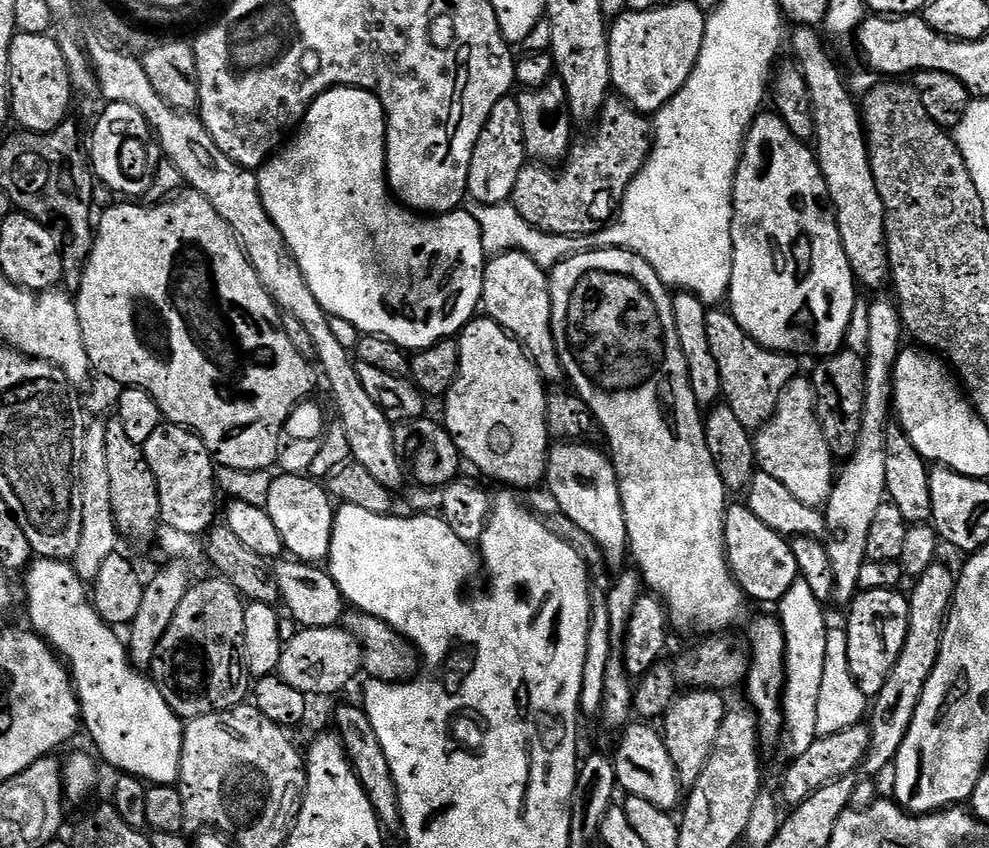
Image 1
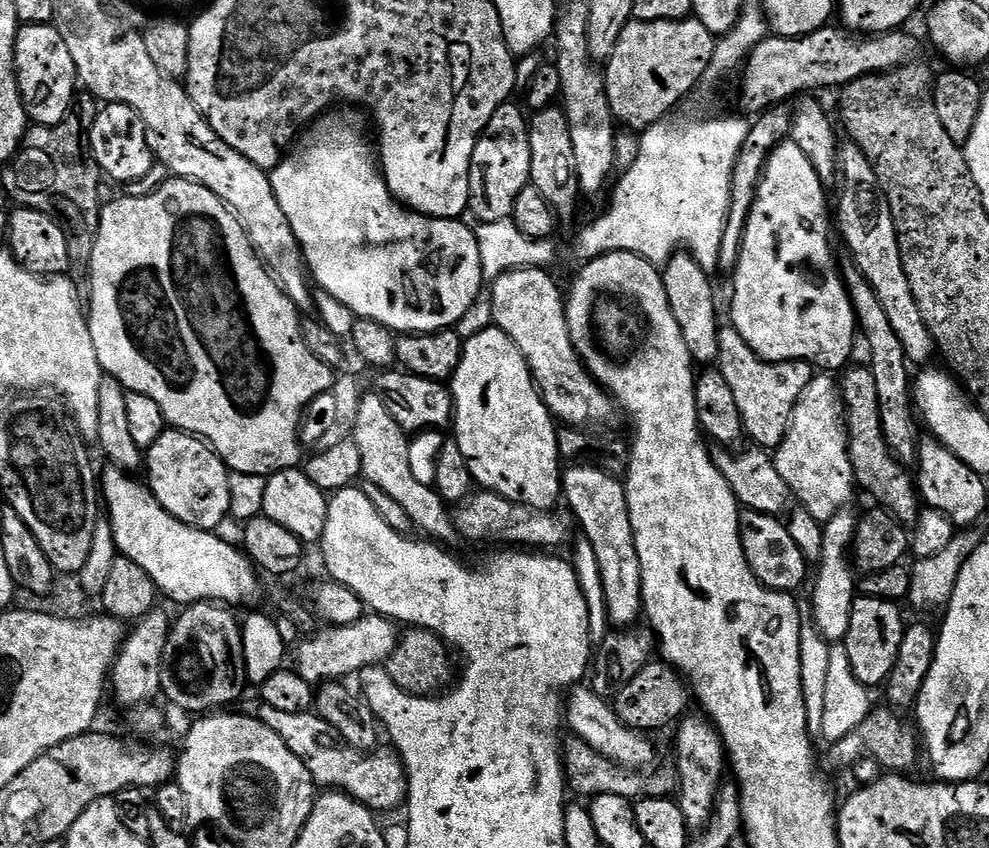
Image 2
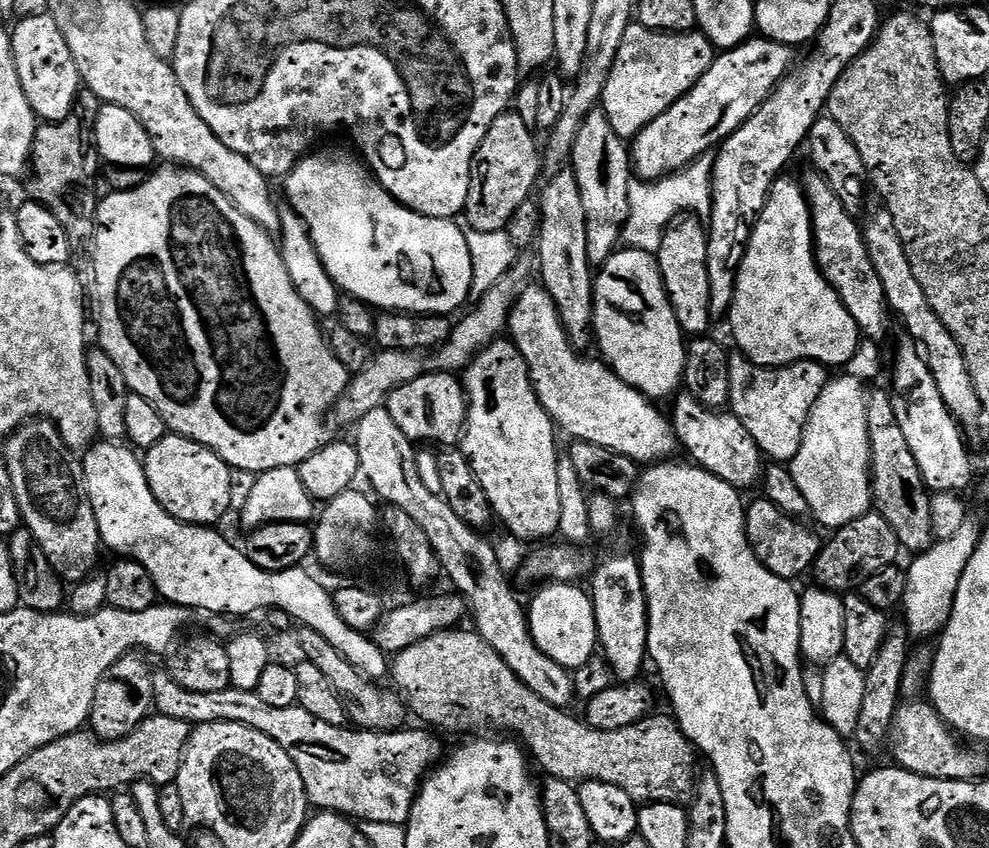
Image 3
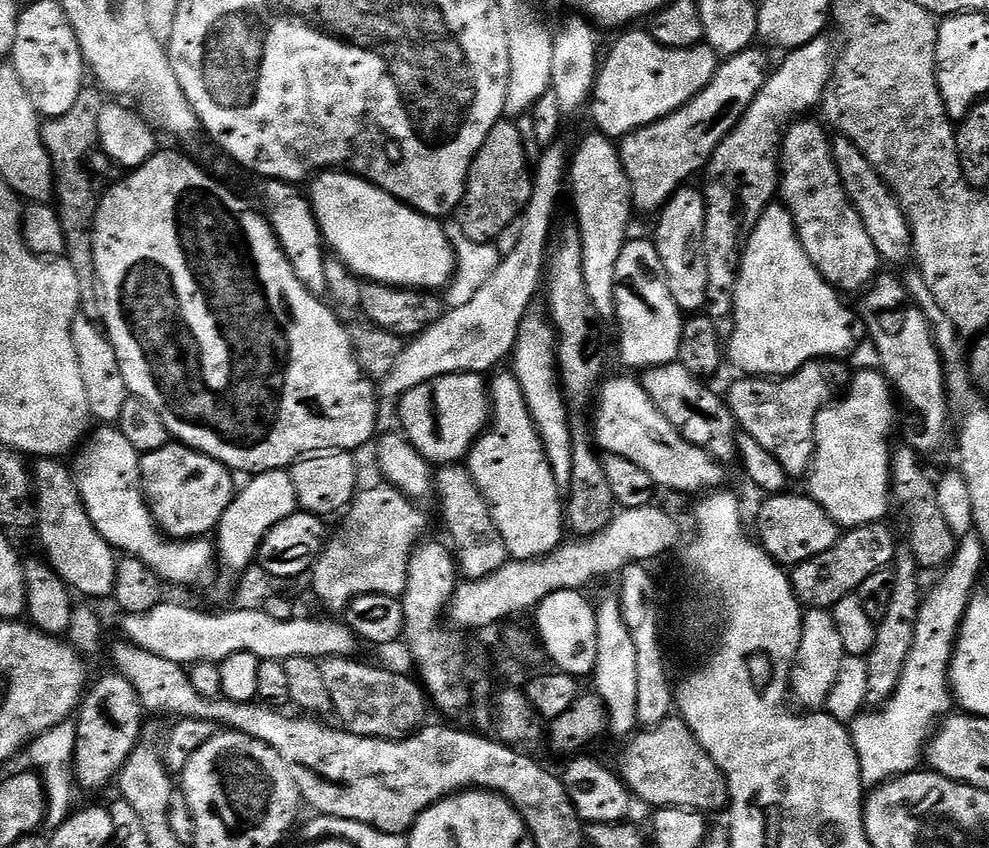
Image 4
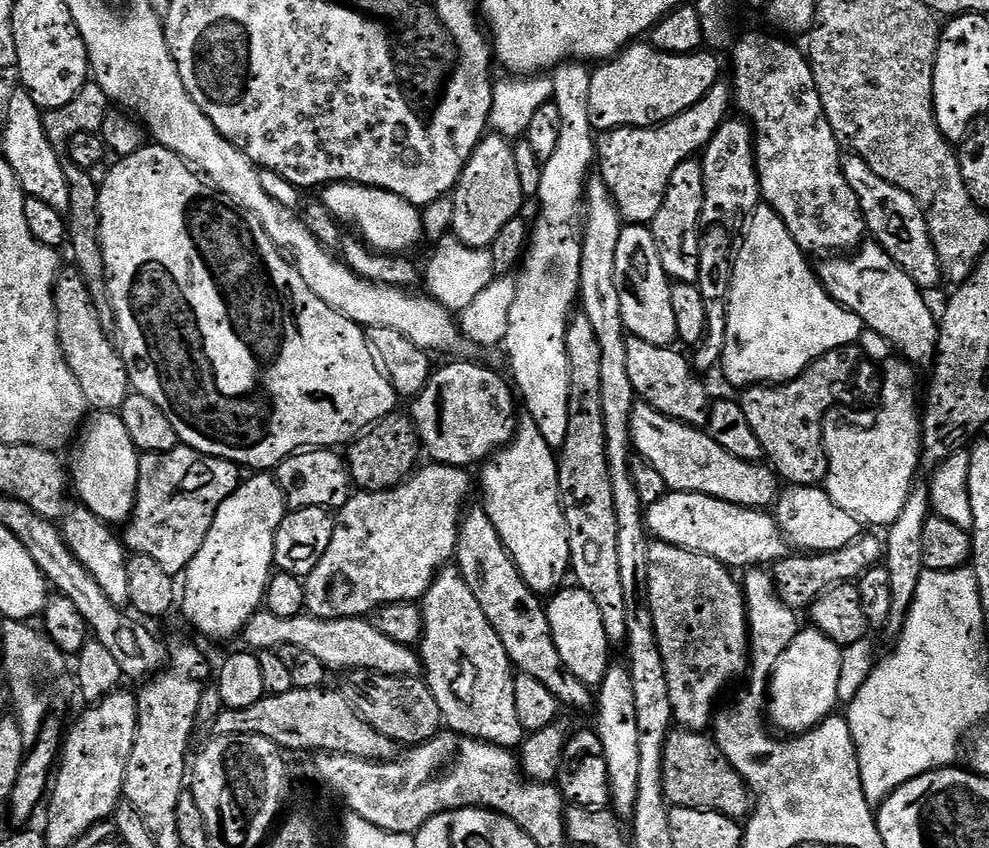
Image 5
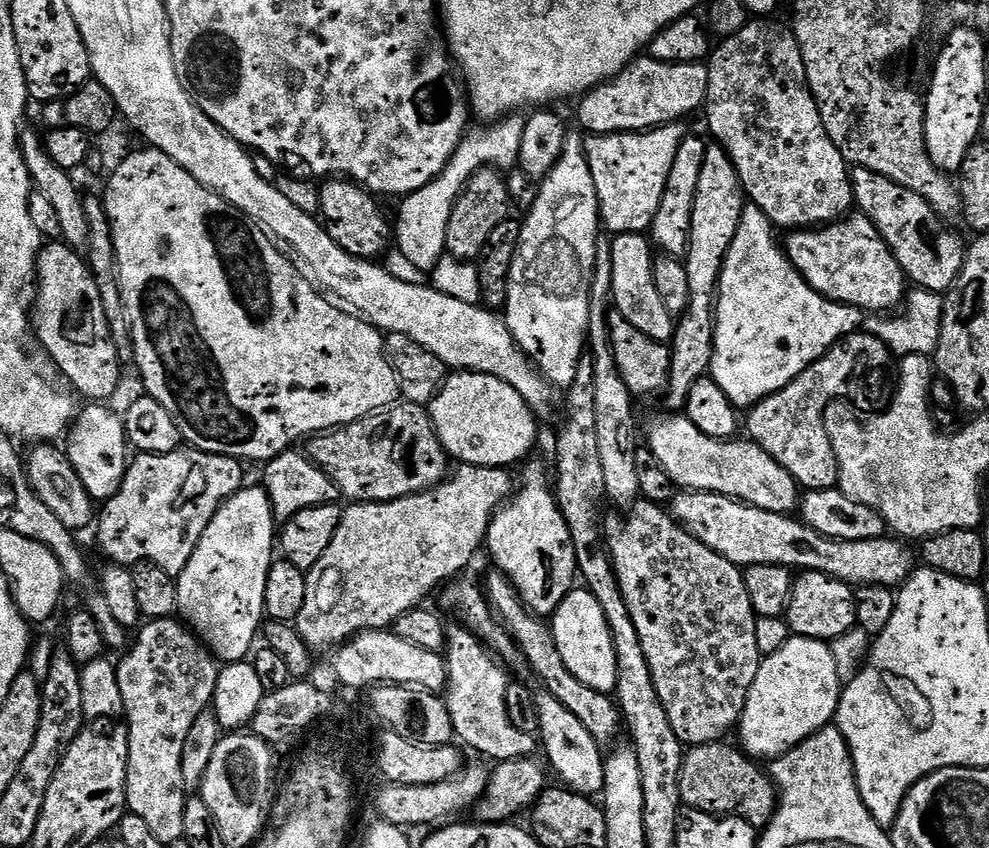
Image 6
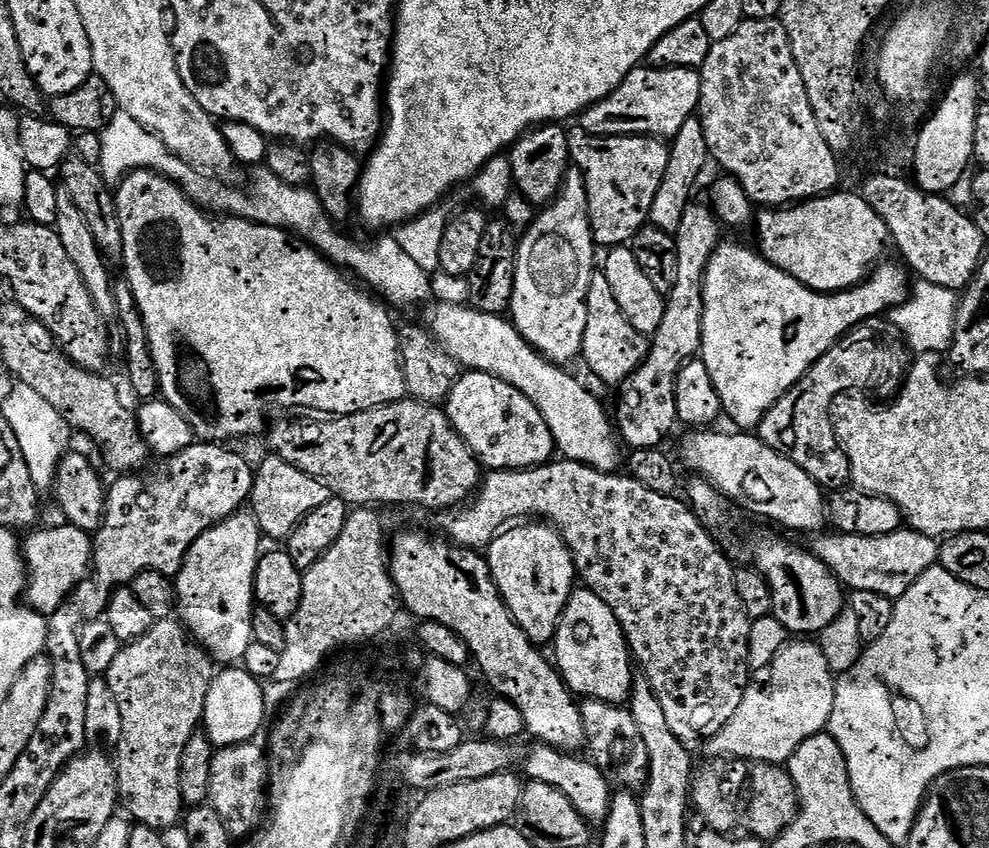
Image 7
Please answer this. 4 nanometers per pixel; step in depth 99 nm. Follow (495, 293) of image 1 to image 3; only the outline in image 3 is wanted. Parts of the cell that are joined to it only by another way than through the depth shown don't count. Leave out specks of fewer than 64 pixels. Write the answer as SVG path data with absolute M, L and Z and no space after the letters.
M531 286L525 287L523 291L517 295L516 304L512 308L511 314L509 314L507 331L510 333L510 339L515 344L516 349L522 354L522 358L528 363L528 371L532 374L532 384L536 387L536 393L538 398L542 402L542 406L548 412L548 416L553 420L561 429L564 428L572 435L573 441L585 440L586 442L594 442L594 446L606 446L610 450L614 450L618 454L626 454L626 458L636 461L641 466L651 466L657 462L664 462L669 459L668 456L672 451L677 451L678 441L676 439L675 431L670 423L669 417L664 416L659 412L657 405L653 401L649 400L648 397L643 396L637 388L631 388L626 382L622 382L622 378L618 378L615 372L612 371L611 367L603 359L595 358L596 360L584 360L585 358L581 353L577 352L572 347L571 342L568 341L568 335L564 329L564 323L560 320L558 310L554 306L554 298L550 296L547 290L542 286L535 286L536 288L530 288Z

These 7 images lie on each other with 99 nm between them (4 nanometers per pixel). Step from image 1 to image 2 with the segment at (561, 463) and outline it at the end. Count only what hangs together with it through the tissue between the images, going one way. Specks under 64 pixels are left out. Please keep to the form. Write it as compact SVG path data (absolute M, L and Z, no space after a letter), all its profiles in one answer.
M572 466L562 476L562 496L572 507L576 520L580 523L583 539L594 546L594 554L598 554L598 570L602 574L602 590L604 601L608 607L609 621L617 629L624 630L641 619L644 599L642 598L642 570L638 562L638 550L634 546L634 534L630 526L630 510L626 502L623 483L615 476L608 476L602 470L591 466Z

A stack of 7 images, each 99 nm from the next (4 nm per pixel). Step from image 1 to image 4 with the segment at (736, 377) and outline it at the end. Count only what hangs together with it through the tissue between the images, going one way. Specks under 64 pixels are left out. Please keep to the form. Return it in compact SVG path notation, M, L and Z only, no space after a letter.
M812 360L809 364L803 364L792 375L783 378L740 378L744 380L734 381L732 389L726 392L728 407L732 409L737 425L747 435L757 439L766 450L770 450L770 454L774 454L774 458L778 458L780 465L792 478L807 477L812 467L812 461L816 458L816 419L821 410L827 408L833 399L832 383L844 376L844 368L840 365L843 363L829 363L832 364L829 368L824 364L827 363Z

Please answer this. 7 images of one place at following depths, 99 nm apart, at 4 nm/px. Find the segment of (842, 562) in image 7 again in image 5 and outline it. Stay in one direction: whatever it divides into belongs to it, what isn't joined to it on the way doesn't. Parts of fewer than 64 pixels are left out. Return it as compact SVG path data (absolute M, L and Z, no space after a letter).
M670 490L658 502L647 505L646 528L656 540L709 556L733 570L771 566L790 552L790 545L771 511L743 508L697 492Z

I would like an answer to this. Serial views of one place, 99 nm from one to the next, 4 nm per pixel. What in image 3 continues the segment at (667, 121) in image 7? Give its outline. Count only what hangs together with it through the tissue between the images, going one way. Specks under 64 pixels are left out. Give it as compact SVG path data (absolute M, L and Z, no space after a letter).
M635 22L629 24L618 49L618 58L614 58L614 70L610 70L602 101L602 110L616 133L624 141L631 141L647 124L688 93L702 74L710 70L717 55L717 49L699 30L655 32Z

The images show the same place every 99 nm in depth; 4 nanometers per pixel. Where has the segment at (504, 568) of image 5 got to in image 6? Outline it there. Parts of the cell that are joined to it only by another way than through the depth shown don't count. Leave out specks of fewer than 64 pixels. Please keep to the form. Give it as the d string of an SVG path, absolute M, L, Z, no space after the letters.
M492 570L492 573L482 580L482 587L496 619L515 640L524 655L527 667L532 667L533 674L544 683L543 691L558 698L558 702L562 702L566 710L570 710L570 714L574 714L574 718L578 718L578 722L582 722L582 726L590 730L590 738L594 738L594 742L598 742L601 749L611 749L617 743L616 735L622 732L620 705L609 693L590 690L590 686L578 682L578 678L574 678L574 674L566 670L566 662L562 662L562 654L558 654L558 646L554 642L551 623L527 608L516 587L508 581L503 572Z

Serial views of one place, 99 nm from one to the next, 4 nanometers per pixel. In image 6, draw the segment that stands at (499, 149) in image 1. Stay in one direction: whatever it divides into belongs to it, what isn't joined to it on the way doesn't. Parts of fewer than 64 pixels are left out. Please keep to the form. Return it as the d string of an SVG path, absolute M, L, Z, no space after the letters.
M484 166L467 181L464 190L465 192L457 198L456 205L448 212L444 247L449 256L476 262L483 257L490 234L494 234L496 227L509 219L508 181L497 169Z

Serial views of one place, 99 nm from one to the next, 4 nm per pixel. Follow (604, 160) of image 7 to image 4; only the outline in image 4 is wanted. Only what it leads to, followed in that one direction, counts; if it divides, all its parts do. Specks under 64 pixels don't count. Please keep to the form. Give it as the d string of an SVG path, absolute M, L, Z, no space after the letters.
M751 46L736 56L727 57L717 67L714 78L690 102L619 141L620 161L630 182L632 203L637 213L659 213L677 188L687 185L696 171L707 169L714 150L744 117L769 75L770 63L757 48Z

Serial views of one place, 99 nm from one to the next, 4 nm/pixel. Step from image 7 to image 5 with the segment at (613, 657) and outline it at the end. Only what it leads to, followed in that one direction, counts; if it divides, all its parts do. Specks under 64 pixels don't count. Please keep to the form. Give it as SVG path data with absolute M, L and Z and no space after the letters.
M565 586L547 601L546 607L552 637L558 646L558 654L562 654L564 665L575 676L603 678L610 667L610 645L606 638L606 626L602 626L602 614L598 614L594 598L590 598L590 594L586 594L586 590L579 586Z

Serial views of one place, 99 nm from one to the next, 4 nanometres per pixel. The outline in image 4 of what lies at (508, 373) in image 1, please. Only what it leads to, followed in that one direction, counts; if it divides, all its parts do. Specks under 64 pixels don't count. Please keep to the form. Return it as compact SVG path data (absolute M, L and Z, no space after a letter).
M502 371L491 377L492 419L484 435L468 453L466 466L482 494L486 494L486 502L490 502L494 522L498 522L509 557L536 560L553 552L565 539L566 508L561 490L554 482L536 423L526 406L522 386L511 371Z

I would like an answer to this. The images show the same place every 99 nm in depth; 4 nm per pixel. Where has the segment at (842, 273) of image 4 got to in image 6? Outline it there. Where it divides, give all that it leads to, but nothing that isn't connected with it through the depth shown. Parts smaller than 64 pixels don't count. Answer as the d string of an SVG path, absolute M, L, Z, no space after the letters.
M752 18L749 19L742 30L733 36L725 36L713 47L710 53L708 65L708 98L706 109L708 108L708 128L712 131L711 139L720 147L725 148L728 156L734 162L738 170L738 176L744 187L744 195L751 203L760 207L762 214L766 214L768 221L777 229L783 230L803 230L814 228L825 224L834 224L837 220L849 215L854 208L854 197L852 194L852 177L850 175L850 165L844 159L844 155L830 142L830 134L826 134L826 126L818 114L818 106L814 94L808 85L806 78L806 66L802 62L802 50L796 41L796 33L792 31L787 23L775 24L772 18Z

